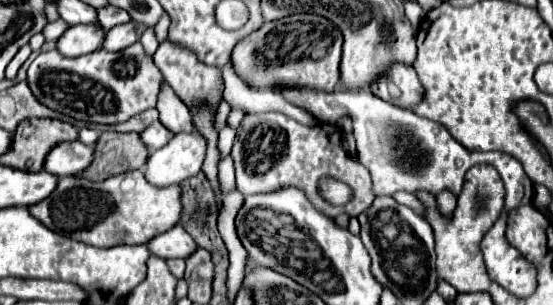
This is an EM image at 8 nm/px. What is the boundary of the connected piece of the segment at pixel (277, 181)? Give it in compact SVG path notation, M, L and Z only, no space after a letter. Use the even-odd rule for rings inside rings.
M280 112L248 114L238 126L238 134L230 154L236 168L236 186L244 196L268 194L294 186L300 188L308 196L308 200L314 202L314 208L320 210L324 216L358 216L374 200L374 194L370 194L370 173L360 162L346 156L346 152L340 146L340 140L342 132L334 124L304 126L292 118L286 118ZM320 176L330 176L348 184L354 193L352 202L336 208L324 202L316 190Z

